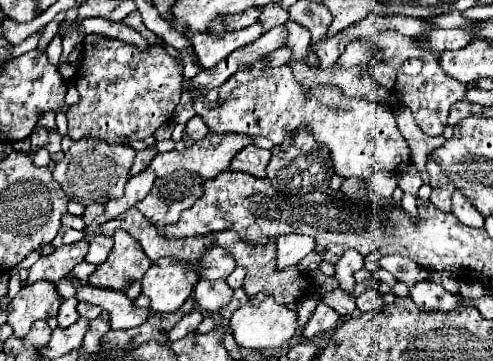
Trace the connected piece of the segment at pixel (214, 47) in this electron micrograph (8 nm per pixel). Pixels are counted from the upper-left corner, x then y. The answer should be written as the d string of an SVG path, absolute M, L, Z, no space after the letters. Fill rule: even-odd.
M252 24L244 30L228 32L222 38L216 38L214 34L204 34L204 32L188 34L188 38L190 38L190 42L192 42L192 46L200 58L200 64L204 68L212 68L220 60L224 60L230 52L234 52L240 46L246 46L248 42L258 40L262 34L264 34L262 24Z

